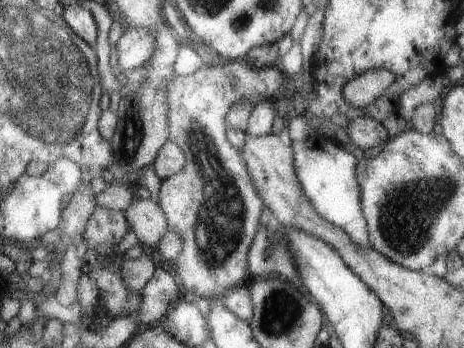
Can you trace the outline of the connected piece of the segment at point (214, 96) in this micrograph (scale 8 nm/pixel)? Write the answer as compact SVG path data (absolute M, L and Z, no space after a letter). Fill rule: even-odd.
M243 58L200 67L188 76L172 76L172 80L167 82L167 140L182 149L185 163L177 173L160 181L156 194L167 228L182 239L182 250L174 260L181 292L191 292L196 298L202 296L208 303L223 304L224 291L245 283L245 276L248 276L247 252L264 206L249 179L240 153L226 140L223 120L231 104L239 103L240 99L250 101L253 106L270 101L274 91L281 85L289 85L289 82L286 72L278 71L273 65L255 67L244 62Z

